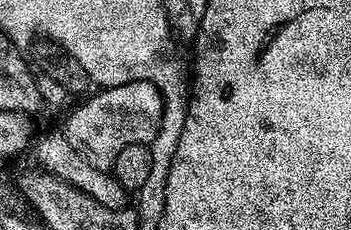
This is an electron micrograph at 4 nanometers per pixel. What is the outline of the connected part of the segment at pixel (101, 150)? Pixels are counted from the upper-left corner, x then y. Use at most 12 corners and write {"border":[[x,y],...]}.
{"border":[[144,79],[100,88],[69,112],[70,148],[111,171],[152,143],[164,98]]}

